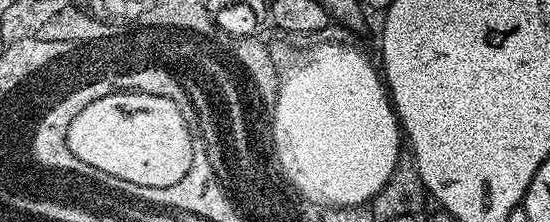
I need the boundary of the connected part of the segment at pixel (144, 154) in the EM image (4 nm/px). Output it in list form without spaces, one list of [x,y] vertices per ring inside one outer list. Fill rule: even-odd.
[[[121,91],[115,95],[101,97],[82,109],[69,125],[67,145],[72,155],[102,173],[112,174],[121,181],[134,185],[165,187],[181,181],[190,169],[193,159],[191,133],[177,102],[170,94],[150,95],[137,91]]]

